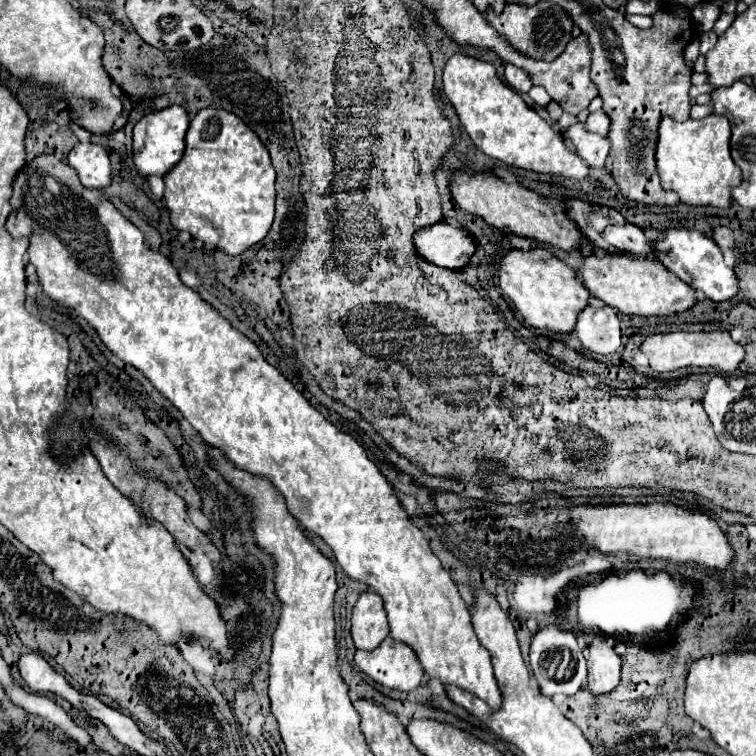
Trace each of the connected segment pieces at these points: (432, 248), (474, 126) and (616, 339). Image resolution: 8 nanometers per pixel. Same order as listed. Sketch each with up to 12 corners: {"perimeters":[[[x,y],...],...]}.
{"perimeters":[[[448,223],[420,229],[426,261],[454,271],[476,253],[470,233]],[[458,53],[444,93],[484,155],[572,181],[588,165],[498,79]],[[586,307],[576,323],[584,349],[616,353],[620,317],[610,307]]]}

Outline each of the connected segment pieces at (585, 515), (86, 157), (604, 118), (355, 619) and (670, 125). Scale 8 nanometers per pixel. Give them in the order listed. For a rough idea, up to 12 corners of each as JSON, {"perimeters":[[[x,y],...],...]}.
{"perimeters":[[[676,505],[572,507],[602,553],[728,569],[708,513]],[[98,143],[68,155],[84,187],[110,185],[110,159]],[[604,111],[588,115],[586,131],[606,137],[610,119]],[[366,591],[352,611],[356,649],[388,637],[380,595]],[[722,115],[664,117],[656,165],[686,205],[728,209],[742,183]]]}

